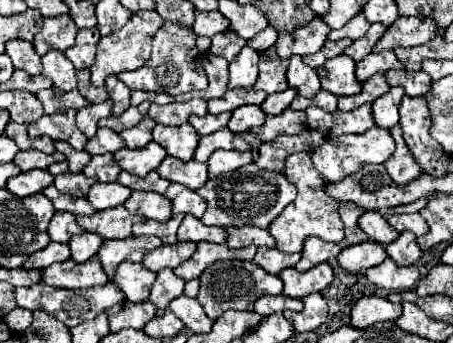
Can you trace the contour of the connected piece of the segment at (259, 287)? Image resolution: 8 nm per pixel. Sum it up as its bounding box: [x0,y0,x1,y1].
[197,260,283,320]

